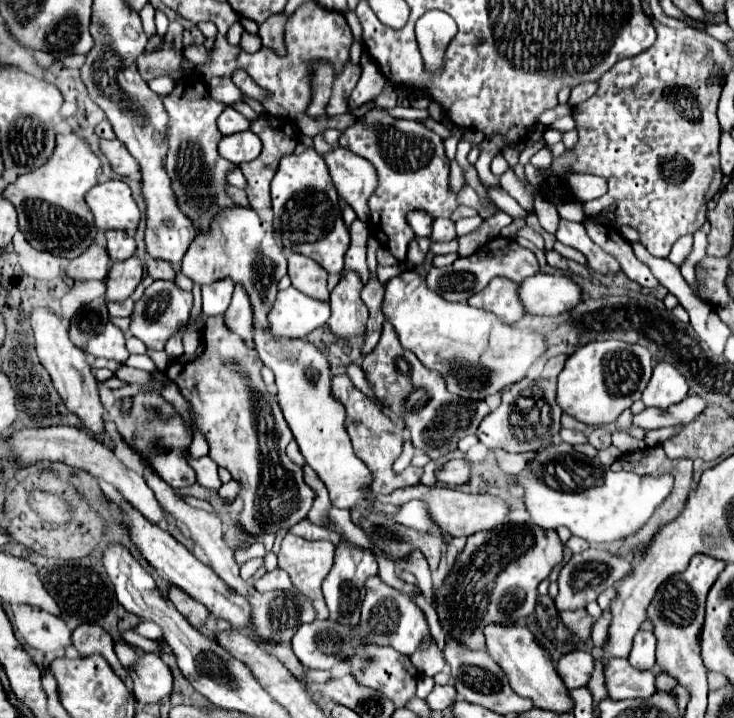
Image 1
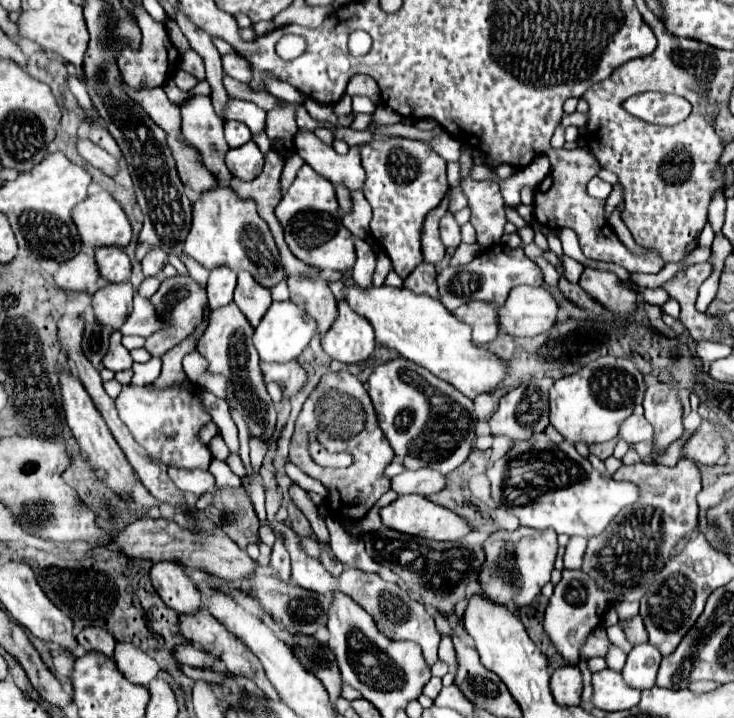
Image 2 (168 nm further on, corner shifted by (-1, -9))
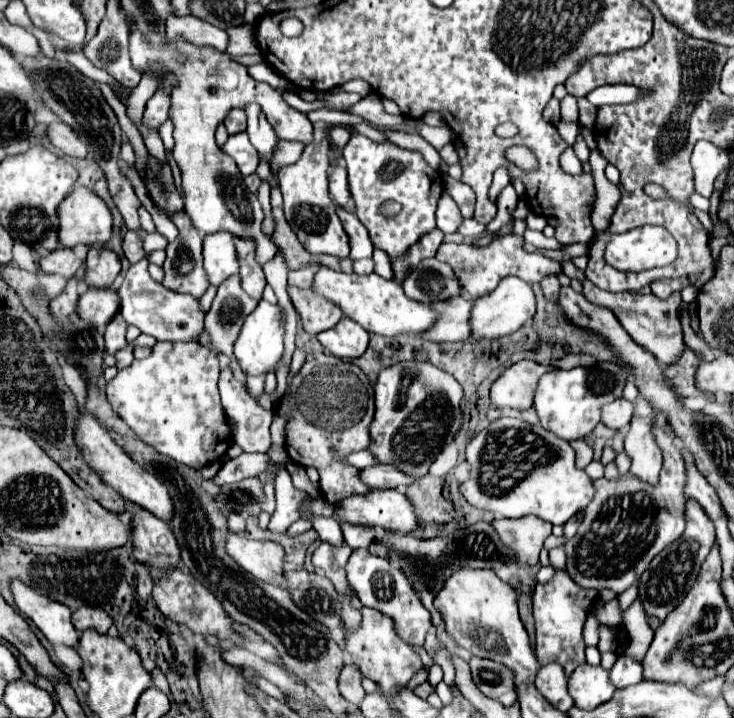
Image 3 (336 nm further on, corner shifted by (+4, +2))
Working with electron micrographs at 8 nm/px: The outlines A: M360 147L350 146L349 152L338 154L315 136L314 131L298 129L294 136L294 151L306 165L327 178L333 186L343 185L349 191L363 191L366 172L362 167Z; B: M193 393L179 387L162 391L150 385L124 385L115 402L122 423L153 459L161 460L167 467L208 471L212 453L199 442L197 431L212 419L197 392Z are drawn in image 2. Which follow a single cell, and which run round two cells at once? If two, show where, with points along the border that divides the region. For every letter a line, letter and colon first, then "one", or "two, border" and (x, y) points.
A: one
B: one

